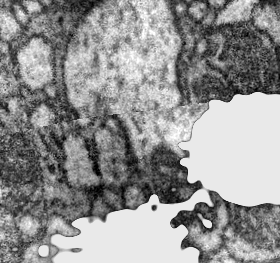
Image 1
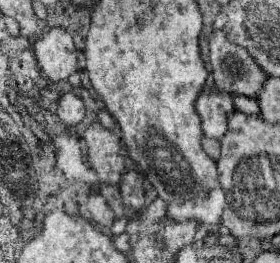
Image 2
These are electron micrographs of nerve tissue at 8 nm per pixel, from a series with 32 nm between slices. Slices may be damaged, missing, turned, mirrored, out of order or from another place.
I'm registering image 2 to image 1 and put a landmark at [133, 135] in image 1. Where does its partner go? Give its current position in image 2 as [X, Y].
[124, 125]

